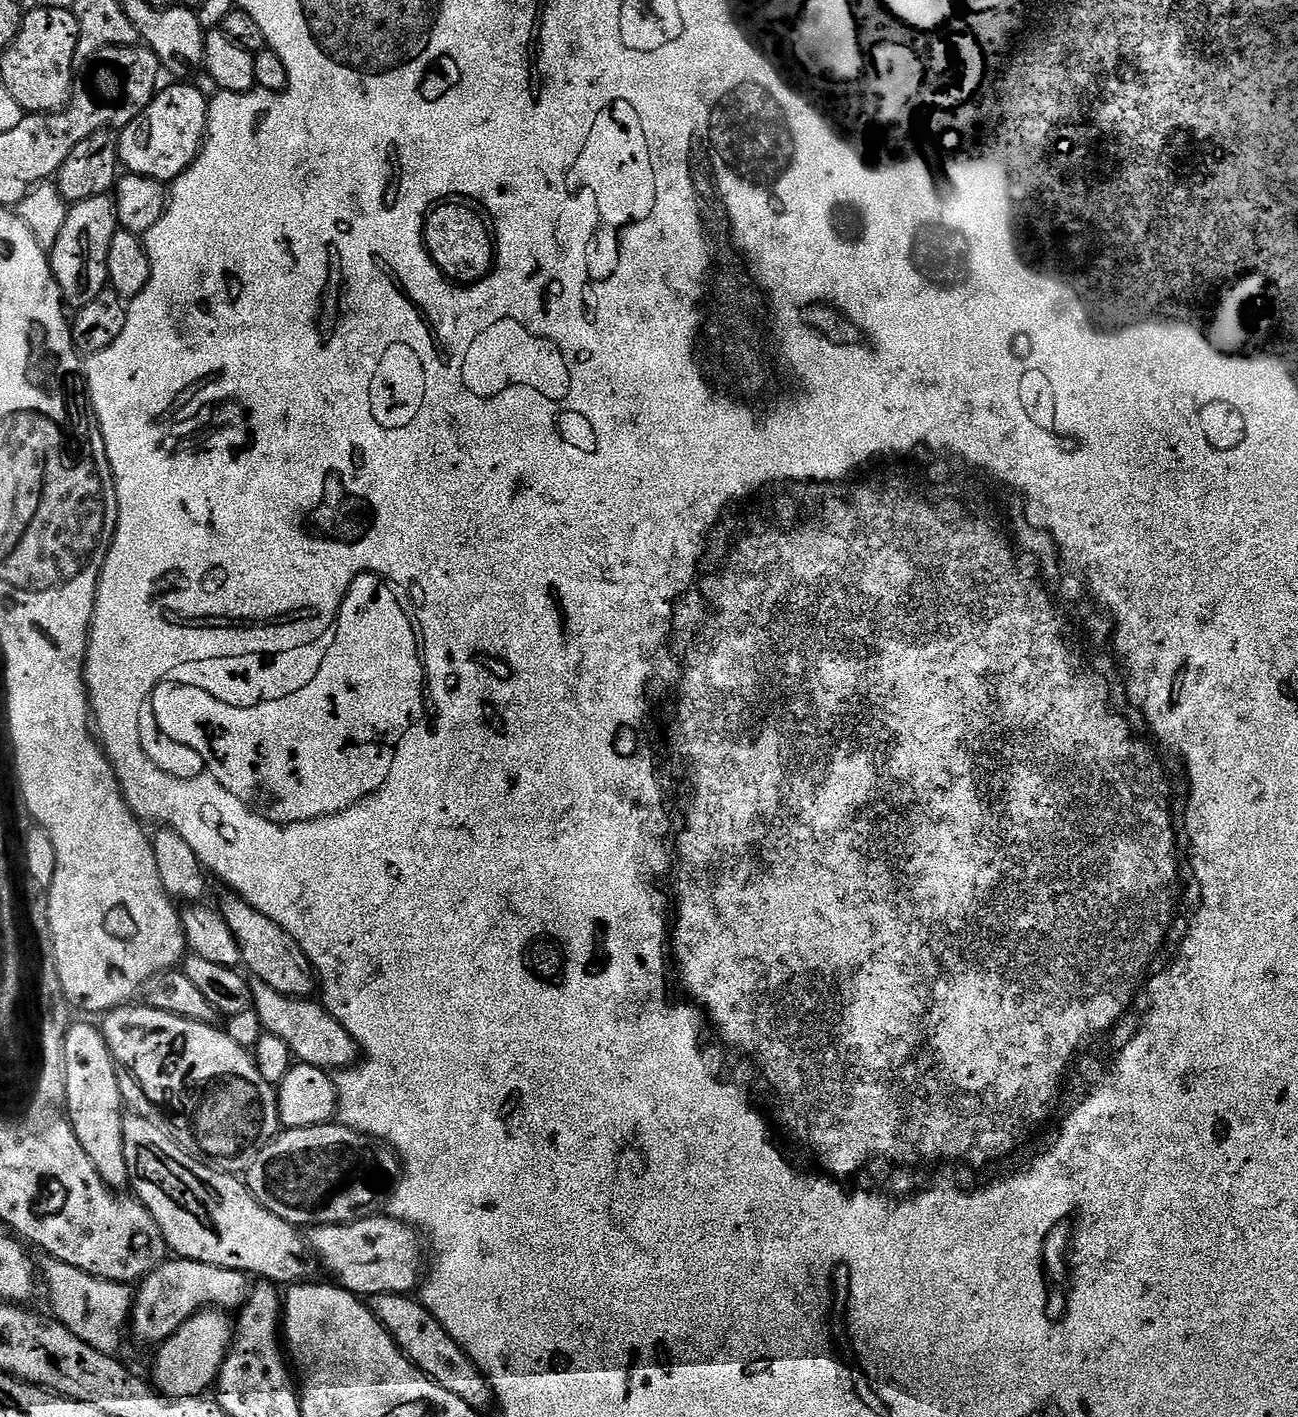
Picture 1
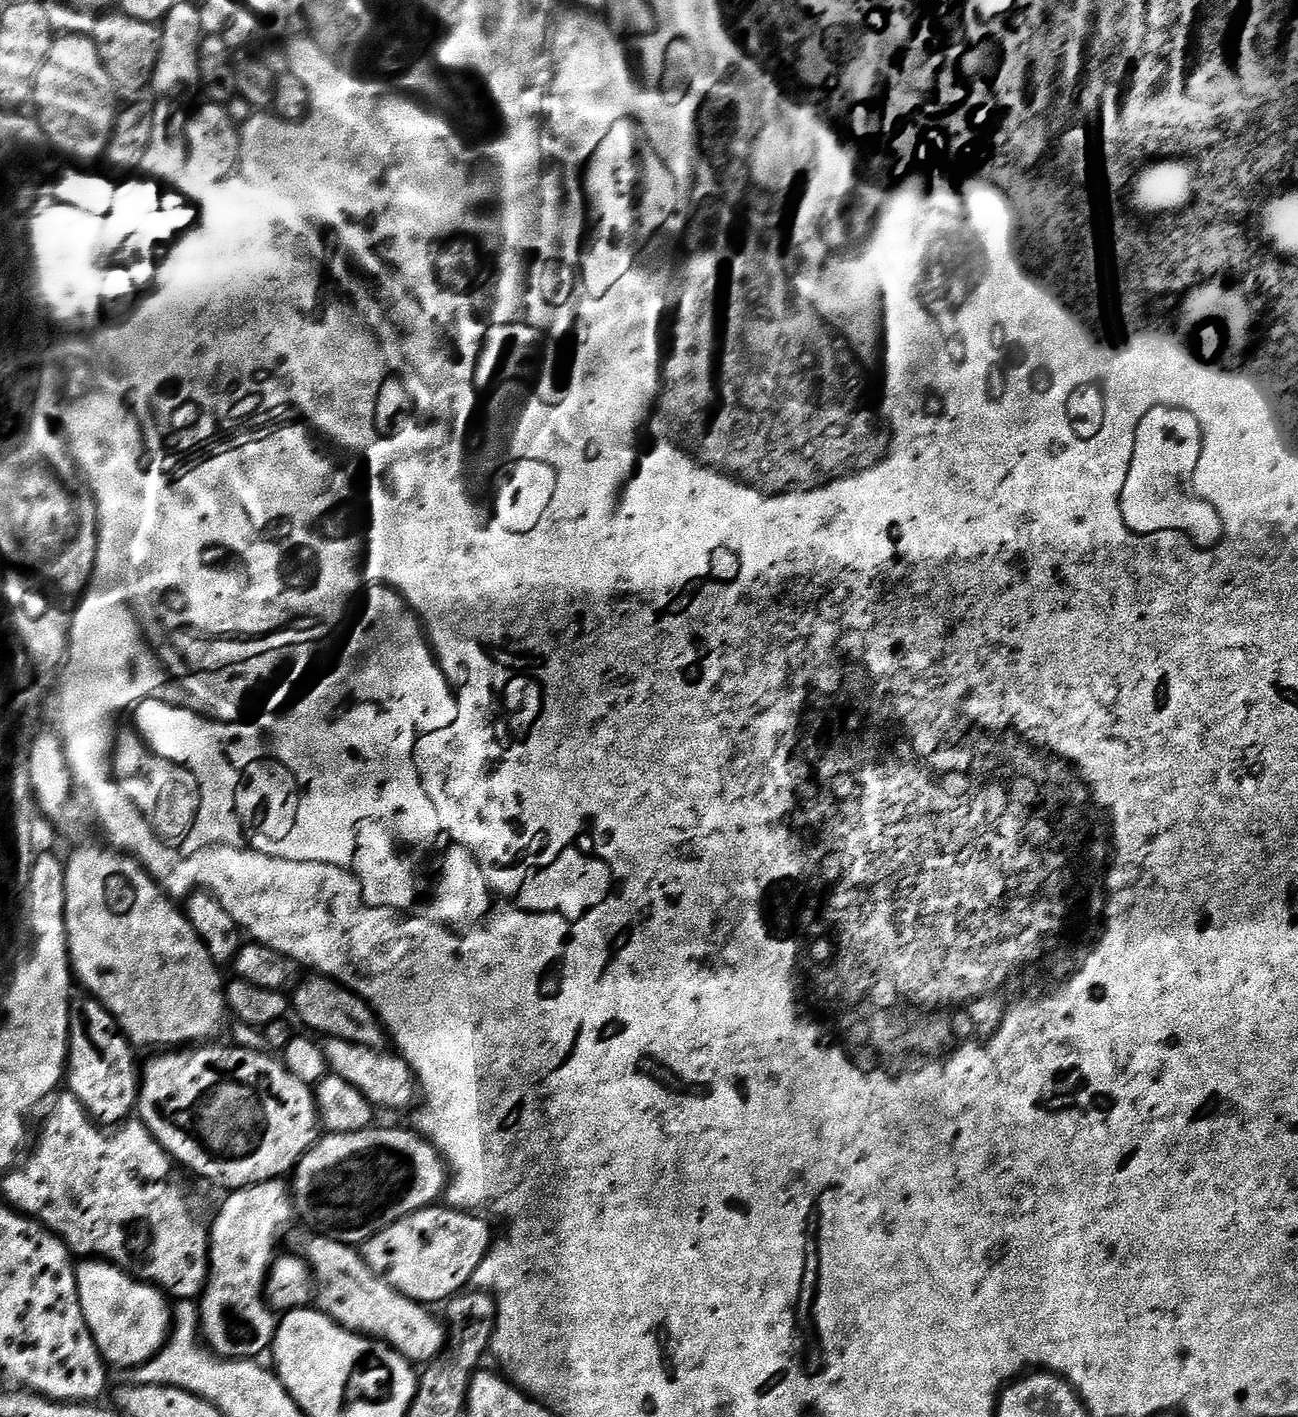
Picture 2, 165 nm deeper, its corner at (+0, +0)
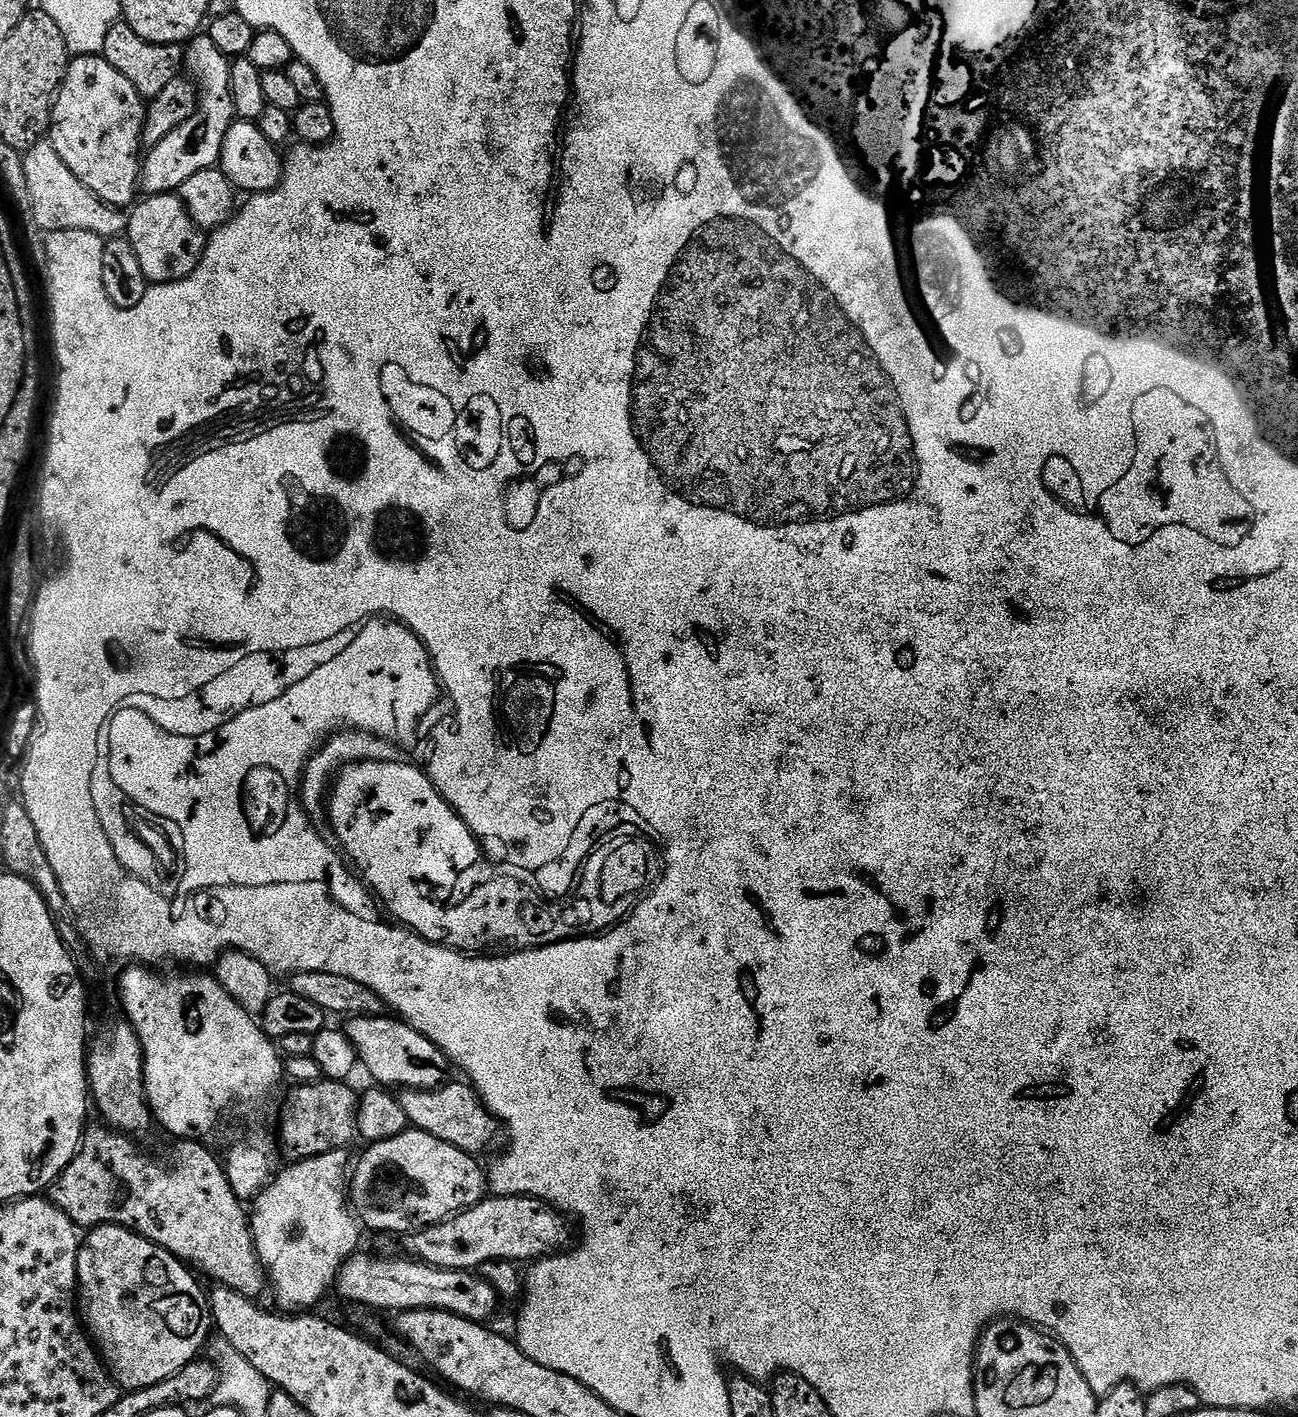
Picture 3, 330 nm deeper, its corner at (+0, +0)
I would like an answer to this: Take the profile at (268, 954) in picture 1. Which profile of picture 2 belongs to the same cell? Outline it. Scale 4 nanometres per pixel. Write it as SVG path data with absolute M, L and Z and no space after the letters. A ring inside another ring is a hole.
M310 974L309 977L290 996L290 1008L305 1024L307 1031L312 1034L321 1032L321 1037L342 1038L342 1042L354 1042L358 1046L366 1046L375 1050L385 1047L386 1033L384 1025L376 1016L376 1011L367 1004L361 996L344 988L329 976Z

